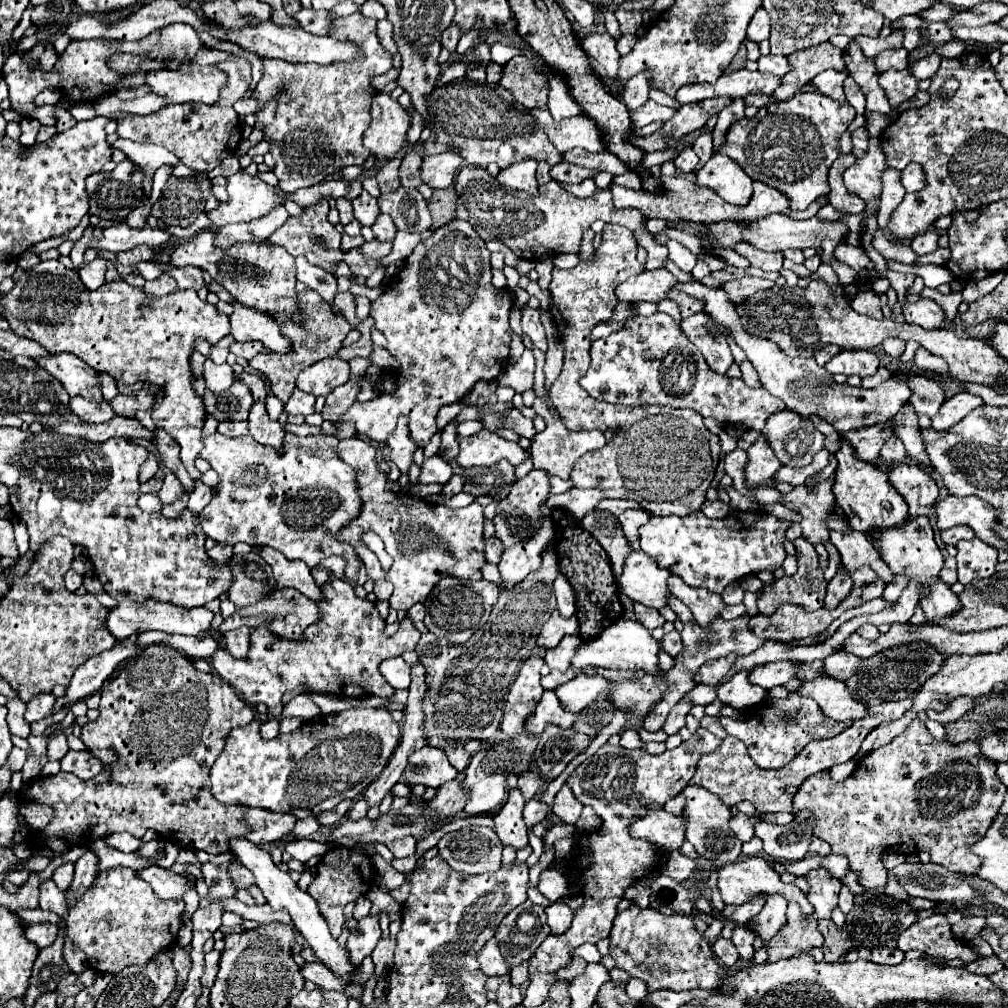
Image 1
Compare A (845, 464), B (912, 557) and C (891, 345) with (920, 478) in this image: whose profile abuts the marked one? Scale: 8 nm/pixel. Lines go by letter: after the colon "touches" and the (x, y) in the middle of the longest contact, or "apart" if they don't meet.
A: touches (899, 493)
B: touches (918, 515)
C: apart

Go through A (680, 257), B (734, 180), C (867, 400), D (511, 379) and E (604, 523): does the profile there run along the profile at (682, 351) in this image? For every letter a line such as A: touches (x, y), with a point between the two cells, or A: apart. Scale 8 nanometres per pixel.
A: apart
B: apart
C: touches (774, 396)
D: apart
E: apart

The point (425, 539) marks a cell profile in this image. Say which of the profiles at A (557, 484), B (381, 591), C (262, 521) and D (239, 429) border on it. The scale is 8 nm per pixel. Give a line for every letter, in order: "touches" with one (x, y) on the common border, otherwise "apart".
A: apart
B: touches (389, 581)
C: touches (358, 494)
D: apart

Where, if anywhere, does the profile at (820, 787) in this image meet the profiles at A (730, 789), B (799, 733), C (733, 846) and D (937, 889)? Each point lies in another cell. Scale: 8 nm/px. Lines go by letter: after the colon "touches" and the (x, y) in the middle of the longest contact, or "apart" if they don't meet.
A: touches (801, 784)
B: apart
C: apart
D: touches (946, 868)

